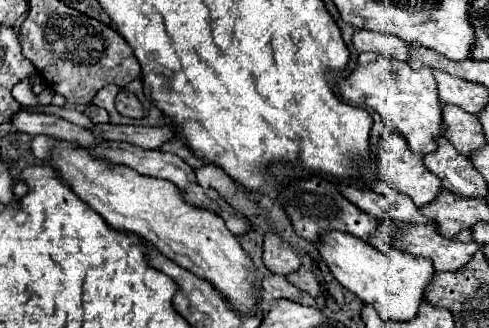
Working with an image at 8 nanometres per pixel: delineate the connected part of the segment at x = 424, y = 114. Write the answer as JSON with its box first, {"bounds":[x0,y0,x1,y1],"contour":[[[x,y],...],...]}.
{"bounds":[338,52,444,154],"contour":[[[366,52],[358,56],[356,70],[338,82],[342,98],[356,106],[370,106],[376,110],[386,124],[390,124],[396,132],[400,132],[410,150],[414,154],[430,154],[436,152],[436,140],[444,136],[444,120],[442,120],[442,106],[438,98],[436,80],[430,68],[412,70],[406,62],[398,62],[374,52]]]}

